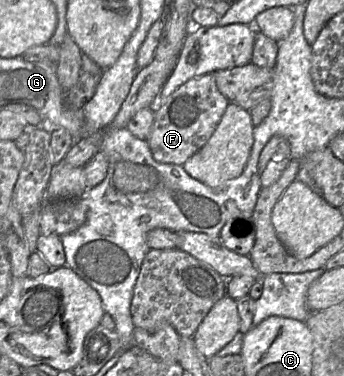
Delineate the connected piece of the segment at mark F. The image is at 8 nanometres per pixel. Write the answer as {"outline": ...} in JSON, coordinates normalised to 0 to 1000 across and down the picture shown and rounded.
{"outline":[[[619,194],[561,205],[448,282],[448,324],[424,372],[445,420],[465,434],[532,439],[619,356],[666,266],[634,239]]]}

